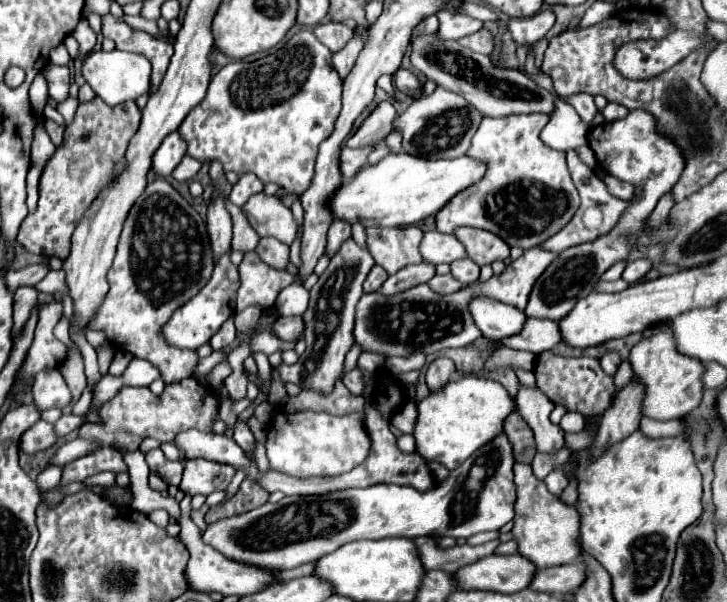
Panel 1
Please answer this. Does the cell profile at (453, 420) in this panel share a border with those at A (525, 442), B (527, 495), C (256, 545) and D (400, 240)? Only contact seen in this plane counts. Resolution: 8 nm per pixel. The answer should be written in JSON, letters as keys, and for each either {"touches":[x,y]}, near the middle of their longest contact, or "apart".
{"A":{"touches":[502,423]},"B":"apart","C":{"touches":[476,449]},"D":"apart"}

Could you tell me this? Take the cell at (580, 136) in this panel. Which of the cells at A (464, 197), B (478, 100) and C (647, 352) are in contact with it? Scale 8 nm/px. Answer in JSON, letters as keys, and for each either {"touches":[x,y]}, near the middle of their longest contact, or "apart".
{"A":{"touches":[546,143]},"B":{"touches":[554,107]},"C":"apart"}

